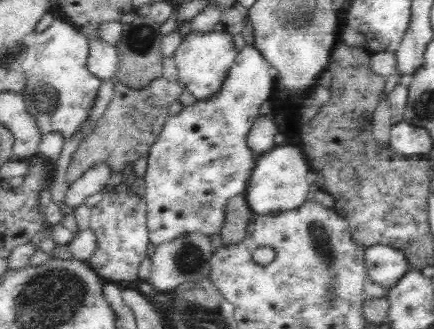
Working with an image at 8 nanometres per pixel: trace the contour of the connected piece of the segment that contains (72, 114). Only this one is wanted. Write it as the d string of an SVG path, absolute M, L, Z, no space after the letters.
M62 17L53 19L47 29L38 33L34 45L27 46L21 56L18 69L27 77L27 85L21 94L28 113L35 118L43 134L59 131L67 139L75 135L73 131L77 131L83 121L87 121L101 85L101 80L88 70L89 50L88 37Z

